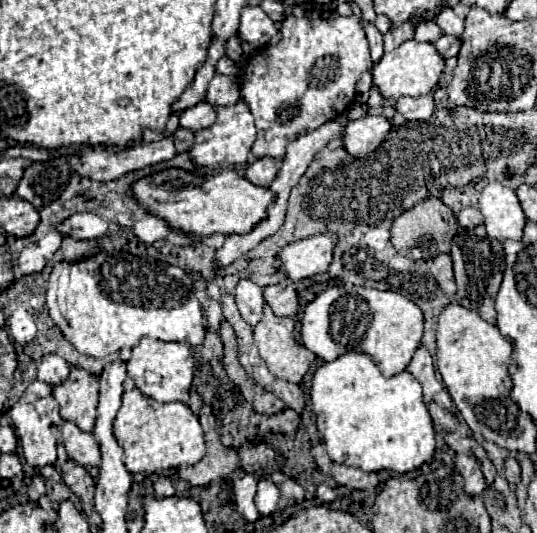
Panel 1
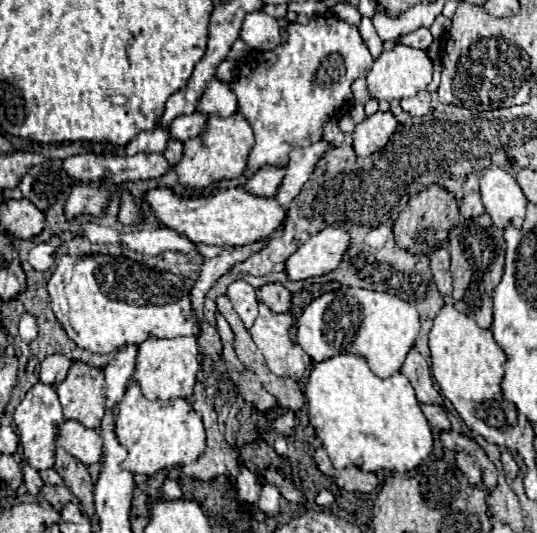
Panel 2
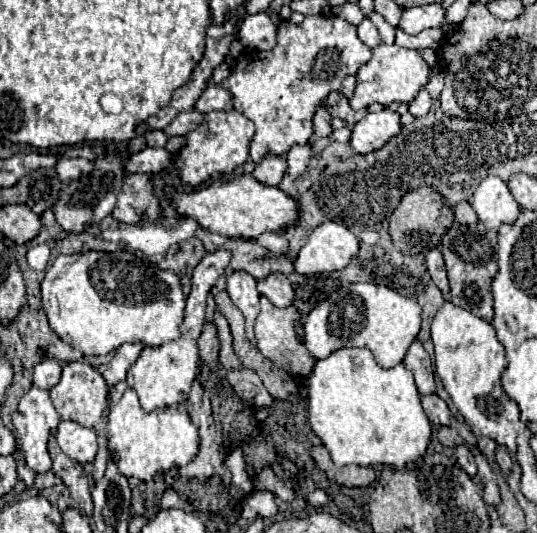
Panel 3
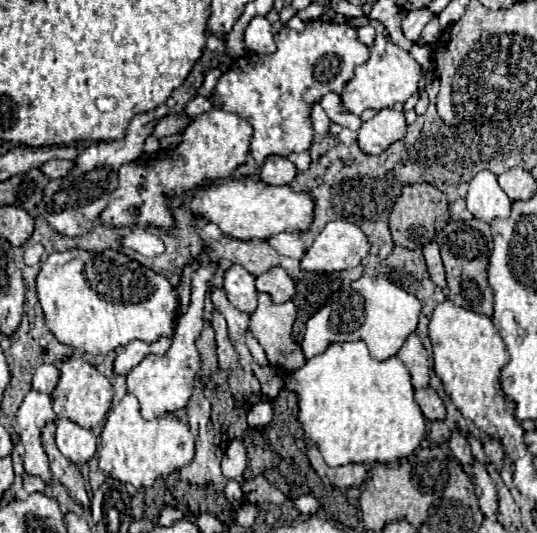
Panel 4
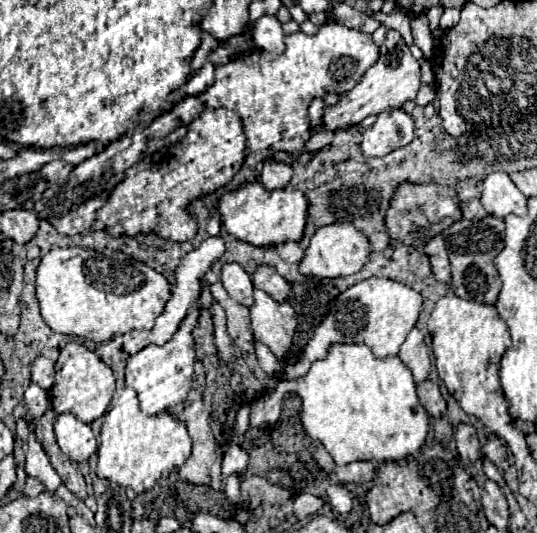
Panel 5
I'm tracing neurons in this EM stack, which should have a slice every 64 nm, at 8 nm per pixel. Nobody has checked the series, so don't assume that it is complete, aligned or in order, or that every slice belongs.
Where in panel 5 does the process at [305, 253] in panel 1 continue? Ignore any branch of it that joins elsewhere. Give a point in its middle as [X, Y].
[339, 250]

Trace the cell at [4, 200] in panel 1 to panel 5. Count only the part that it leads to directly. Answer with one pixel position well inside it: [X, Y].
[20, 226]

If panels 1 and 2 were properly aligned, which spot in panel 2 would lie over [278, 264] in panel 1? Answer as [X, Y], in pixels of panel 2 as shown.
[274, 270]

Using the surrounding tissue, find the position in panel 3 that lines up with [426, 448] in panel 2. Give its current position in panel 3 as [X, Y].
[426, 446]

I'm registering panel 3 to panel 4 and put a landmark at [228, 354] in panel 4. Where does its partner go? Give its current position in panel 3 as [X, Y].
[228, 351]

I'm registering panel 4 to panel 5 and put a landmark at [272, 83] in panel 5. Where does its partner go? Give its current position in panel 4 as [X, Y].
[267, 84]

